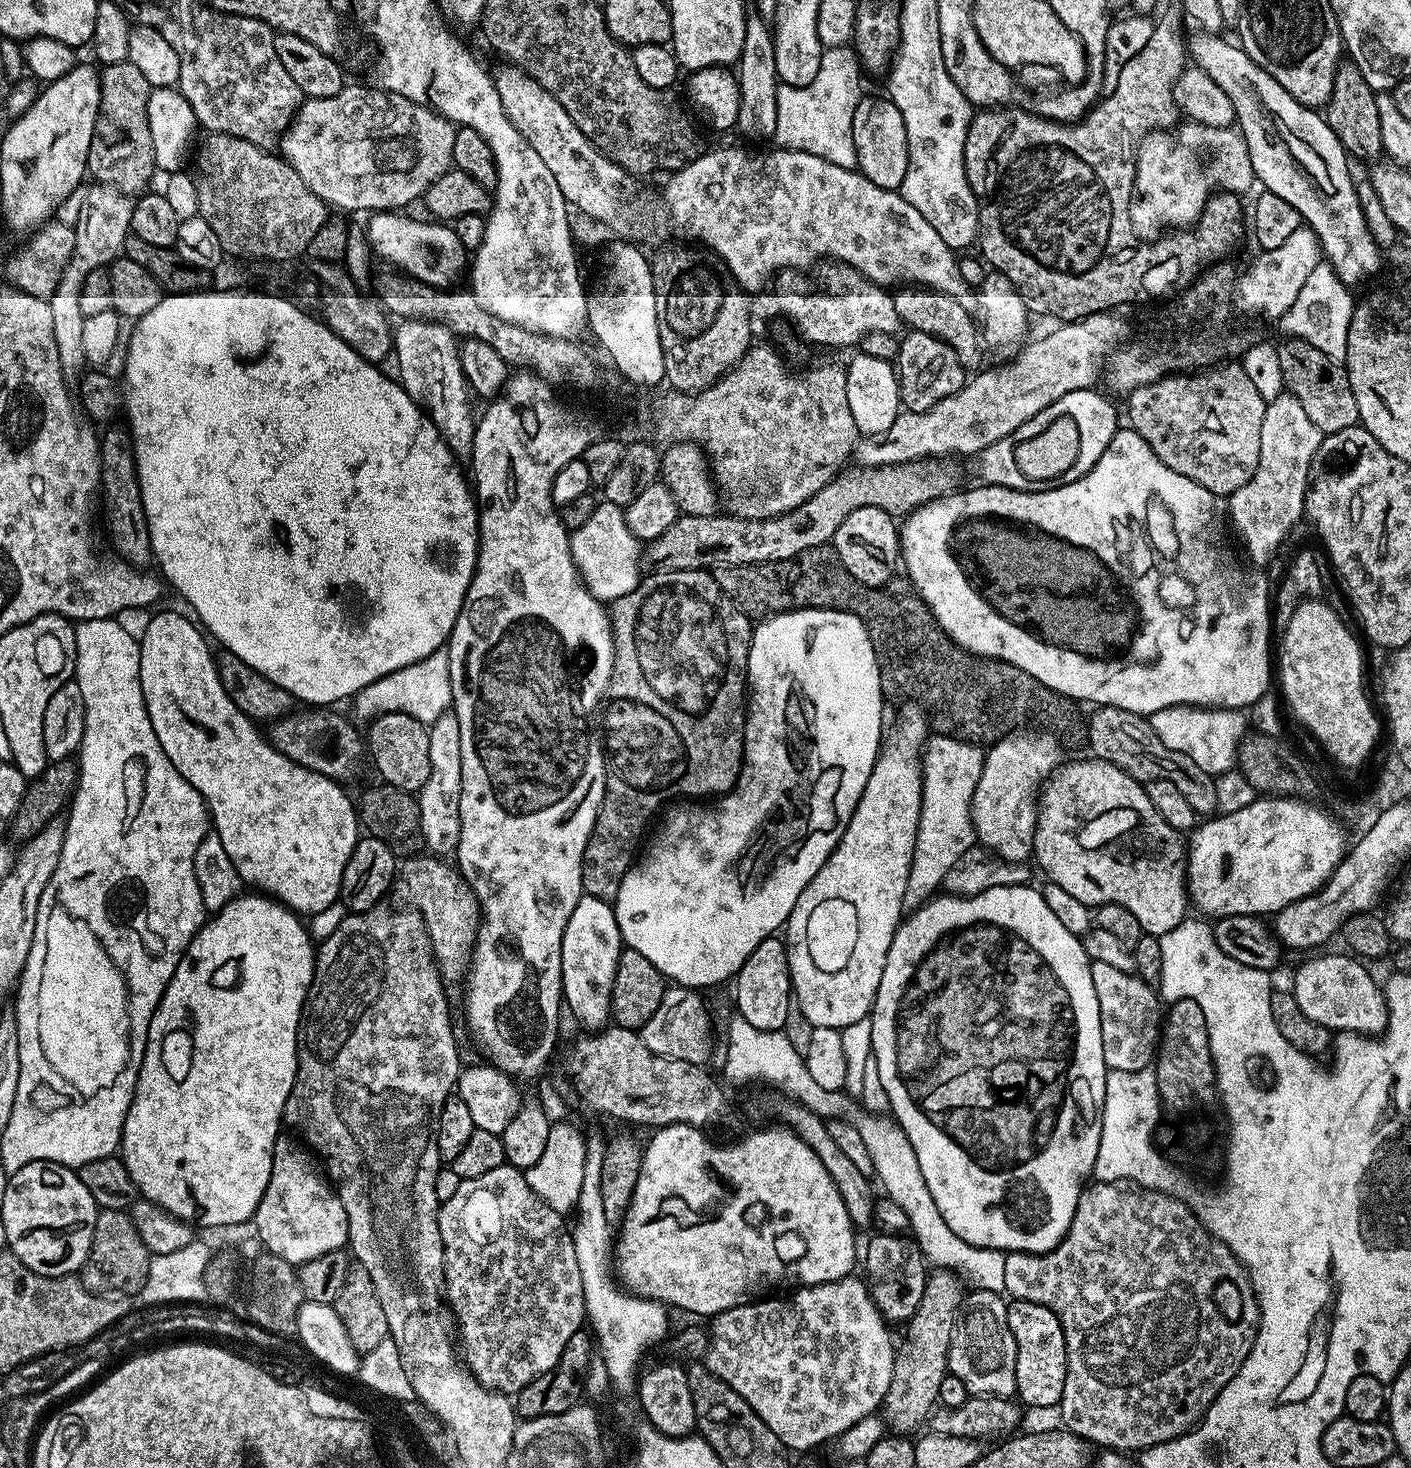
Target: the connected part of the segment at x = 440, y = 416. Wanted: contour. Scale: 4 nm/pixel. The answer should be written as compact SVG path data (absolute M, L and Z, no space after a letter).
M401 319L394 328L394 360L400 363L400 383L413 402L436 423L452 453L458 458L471 457L477 417L472 416L472 404L468 401L470 389L460 361L460 344L453 331L445 324L430 320Z

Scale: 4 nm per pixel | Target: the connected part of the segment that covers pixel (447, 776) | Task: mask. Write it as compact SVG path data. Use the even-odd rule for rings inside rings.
M447 710L440 715L432 725L429 725L428 737L430 738L430 776L417 795L421 838L423 847L429 853L444 858L455 853L460 841L462 758L461 734L456 714Z

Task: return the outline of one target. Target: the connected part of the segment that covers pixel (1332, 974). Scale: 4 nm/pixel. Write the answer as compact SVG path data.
M1351 954L1344 956L1316 956L1308 960L1296 972L1290 991L1302 1006L1306 1018L1314 1018L1333 1033L1358 1032L1362 1036L1379 1037L1388 1026L1388 1004L1384 1001L1384 989L1363 968L1357 957Z

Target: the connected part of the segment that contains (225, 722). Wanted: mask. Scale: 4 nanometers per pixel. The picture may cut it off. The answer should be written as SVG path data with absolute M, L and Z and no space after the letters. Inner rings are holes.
M160 612L145 626L144 636L139 637L140 681L150 726L154 726L154 734L158 734L158 742L162 742L162 750L166 750L166 758L170 758L174 770L178 770L178 774L182 774L182 778L186 778L186 782L190 782L190 786L194 786L194 790L198 790L198 794L207 804L211 827L214 829L215 835L219 836L222 847L226 849L226 854L230 854L230 862L234 862L241 881L245 885L253 884L256 887L253 889L271 896L273 900L279 900L281 904L285 904L287 908L297 914L324 912L332 903L335 905L340 898L342 874L346 870L346 862L350 862L350 854L358 839L357 805L353 798L351 800L340 789L343 787L337 781L326 778L314 770L306 770L301 764L296 764L290 758L286 758L286 754L279 752L266 739L263 731L259 732L256 729L259 728L257 721L250 719L242 710L238 710L238 706L234 706L230 694L226 694L226 690L222 686L222 678L218 678L216 657L213 649L208 649L209 641L206 639L205 633L191 619L189 620L184 616L179 616L176 612Z

